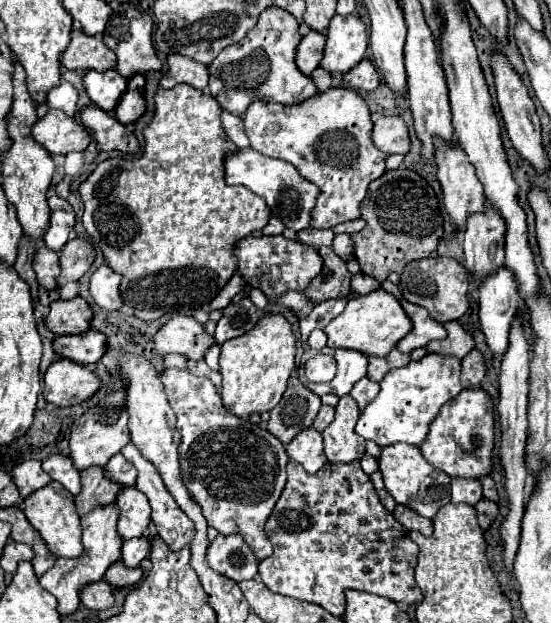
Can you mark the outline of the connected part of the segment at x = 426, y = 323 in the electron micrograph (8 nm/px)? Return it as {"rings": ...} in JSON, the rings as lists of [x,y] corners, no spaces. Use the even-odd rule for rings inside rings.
{"rings":[[[401,299],[401,305],[403,305],[405,313],[409,315],[409,319],[413,321],[413,329],[409,331],[409,335],[397,343],[397,349],[401,353],[411,353],[413,349],[425,347],[429,341],[447,337],[445,327],[441,323],[433,321],[429,317],[429,313],[425,313],[425,309],[421,309],[419,305],[409,305],[409,301],[405,301],[405,299]]]}

